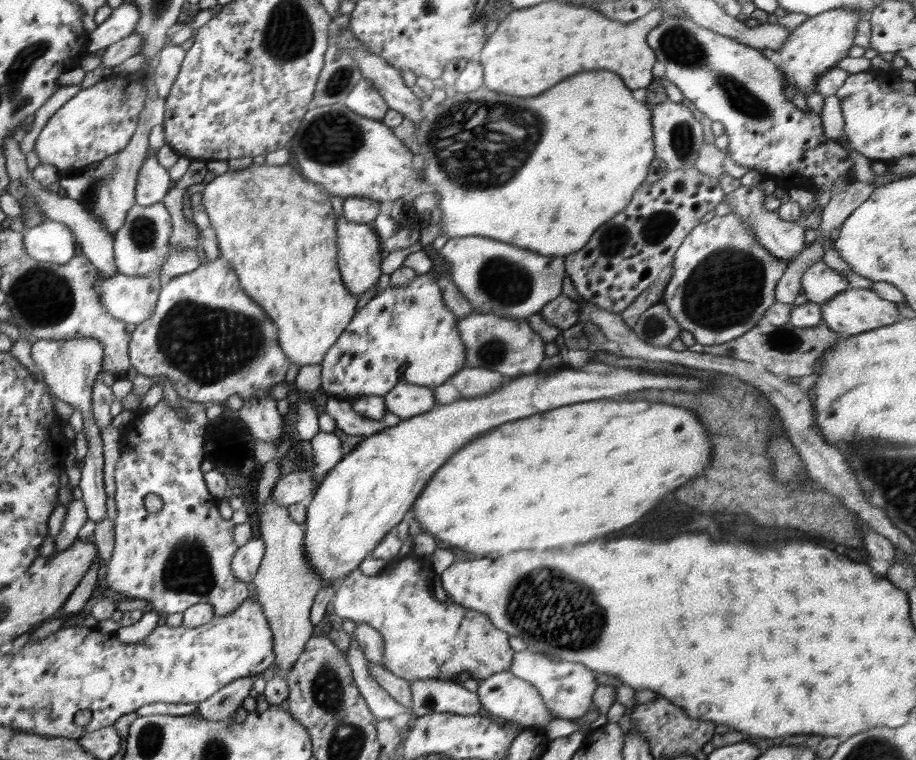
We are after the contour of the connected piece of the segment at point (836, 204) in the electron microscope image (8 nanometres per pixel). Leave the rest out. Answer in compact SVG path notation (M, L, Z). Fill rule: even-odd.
M854 181L848 188L832 193L830 201L820 215L821 234L829 238L833 230L839 229L854 209L863 203L871 188L863 182Z

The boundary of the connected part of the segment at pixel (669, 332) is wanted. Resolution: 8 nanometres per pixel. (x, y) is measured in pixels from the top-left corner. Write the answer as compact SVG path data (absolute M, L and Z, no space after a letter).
M662 302L648 308L631 330L642 342L654 347L668 347L682 332Z

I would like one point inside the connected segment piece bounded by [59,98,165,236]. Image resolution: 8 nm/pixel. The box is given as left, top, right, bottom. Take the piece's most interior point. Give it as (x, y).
(108, 191)

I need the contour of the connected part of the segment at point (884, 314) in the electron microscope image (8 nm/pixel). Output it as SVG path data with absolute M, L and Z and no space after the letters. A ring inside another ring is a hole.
M869 288L846 289L820 306L822 323L833 332L840 334L841 338L866 333L870 330L880 329L882 326L891 326L899 322L900 316L896 303L888 302L877 296Z

